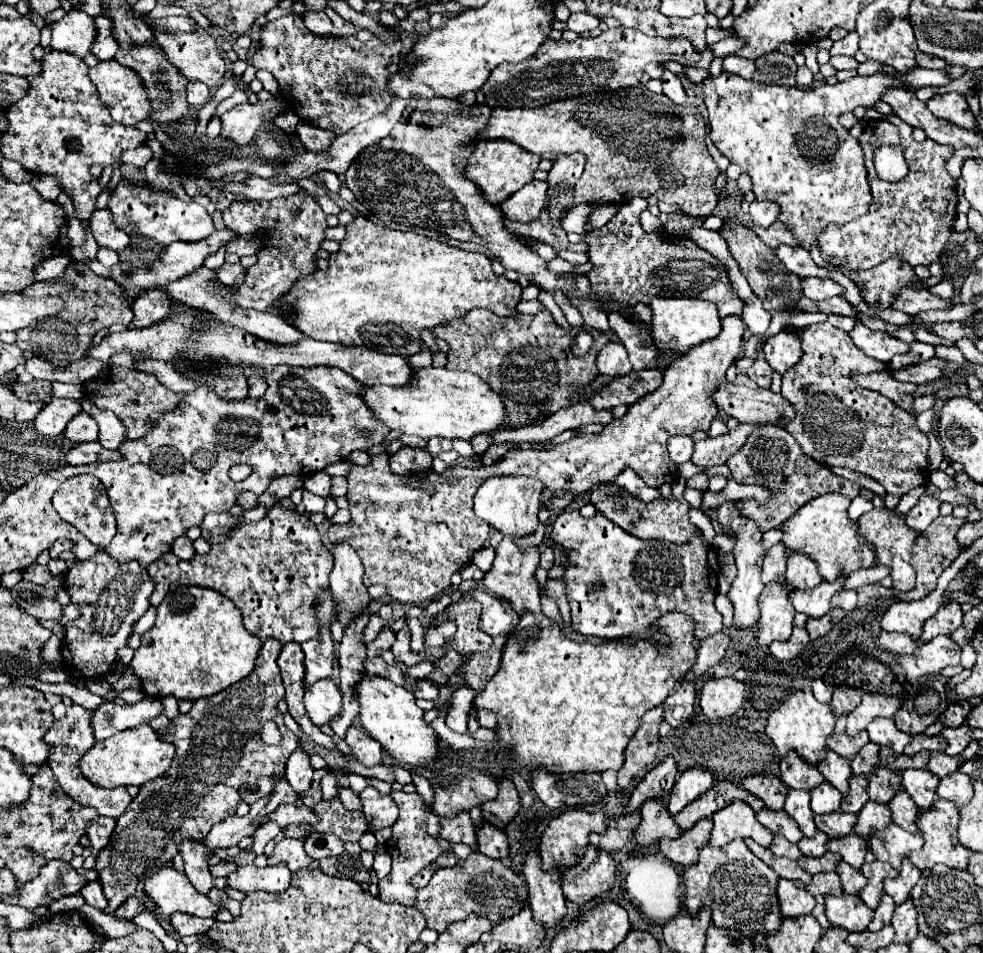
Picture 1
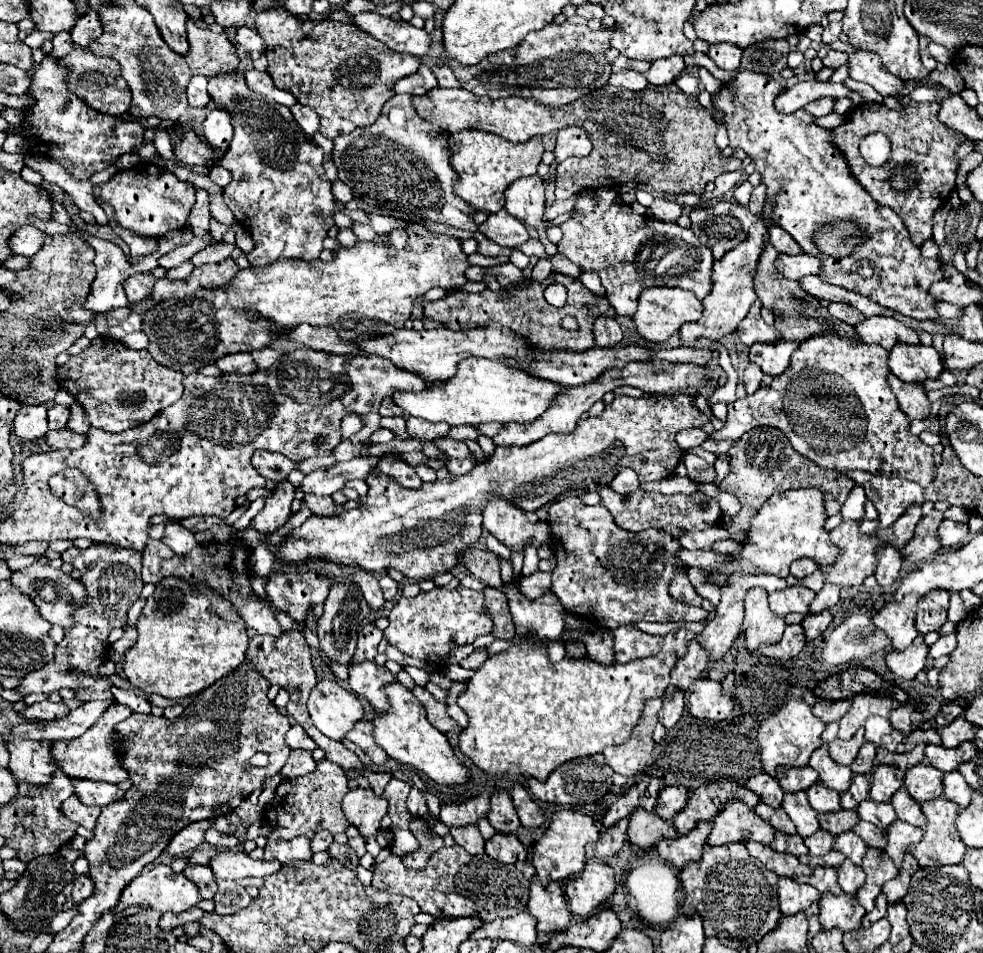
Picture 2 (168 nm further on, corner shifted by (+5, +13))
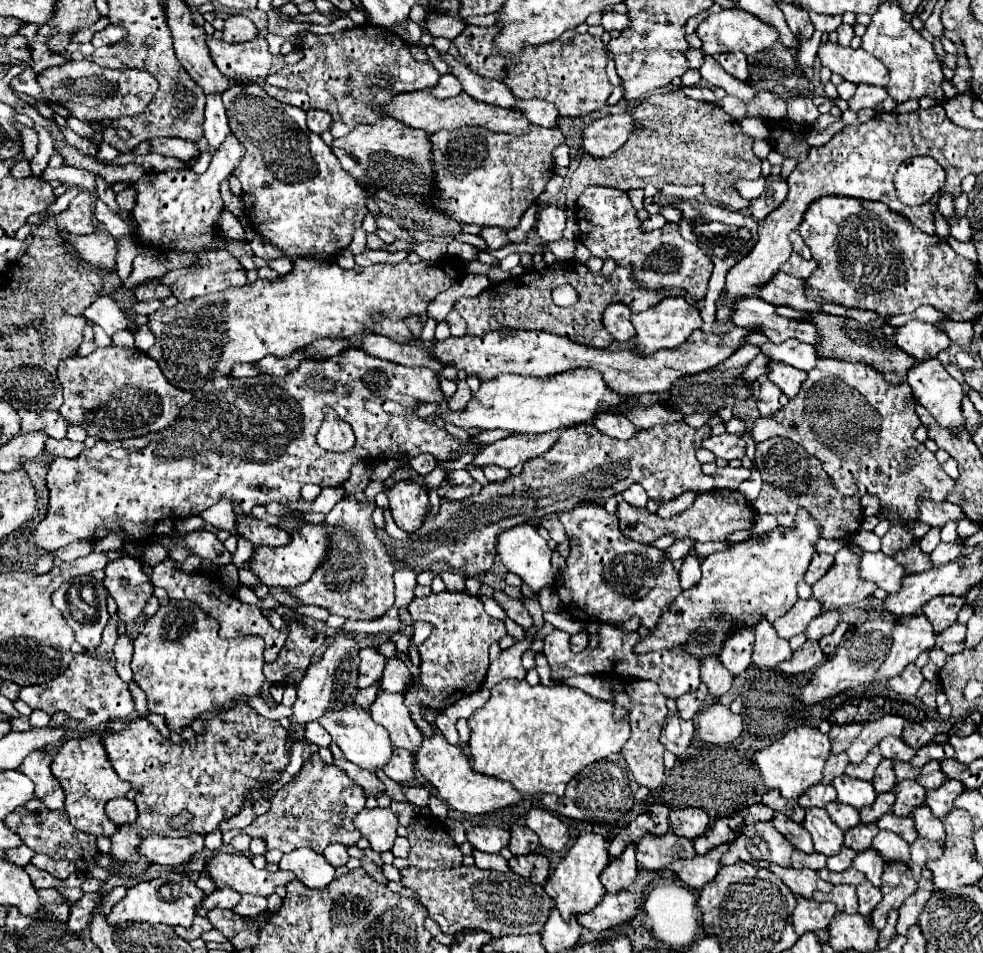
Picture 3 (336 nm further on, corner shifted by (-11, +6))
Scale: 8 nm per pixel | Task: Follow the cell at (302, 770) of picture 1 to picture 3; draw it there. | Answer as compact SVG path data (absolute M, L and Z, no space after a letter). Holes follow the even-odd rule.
M318 721L308 723L308 727L306 727L306 735L304 735L304 737L306 737L310 743L318 745L318 747L328 747L328 745L332 743L332 739L330 739L328 731L326 731L326 729L322 729Z

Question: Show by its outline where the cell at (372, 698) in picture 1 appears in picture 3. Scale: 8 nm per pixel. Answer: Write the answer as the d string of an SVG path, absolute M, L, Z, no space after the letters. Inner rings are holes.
M432 723L432 729L434 729L432 737L422 737L420 751L416 751L414 755L414 767L420 775L424 775L436 787L438 797L446 801L450 809L470 813L470 815L480 815L480 813L490 813L494 809L502 809L508 805L516 805L524 799L522 793L518 793L510 783L472 771L470 759L462 753L462 749L450 745L434 723Z

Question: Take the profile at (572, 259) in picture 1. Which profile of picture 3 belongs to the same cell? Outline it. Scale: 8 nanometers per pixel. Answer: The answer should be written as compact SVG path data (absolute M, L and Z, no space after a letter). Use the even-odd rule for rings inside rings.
M550 205L544 211L540 211L538 215L538 235L544 241L560 241L562 239L562 231L564 231L564 223L566 223L566 215L564 209Z

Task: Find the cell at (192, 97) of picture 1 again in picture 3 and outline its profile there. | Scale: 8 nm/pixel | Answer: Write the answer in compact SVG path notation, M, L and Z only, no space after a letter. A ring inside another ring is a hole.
M206 95L204 137L208 139L210 147L218 149L228 133L230 133L230 127L228 127L228 119L226 119L220 95Z

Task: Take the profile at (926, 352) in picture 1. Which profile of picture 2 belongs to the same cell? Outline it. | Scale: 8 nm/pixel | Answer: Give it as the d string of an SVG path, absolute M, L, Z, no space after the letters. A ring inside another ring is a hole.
M896 344L896 348L890 350L888 366L892 374L904 382L924 384L926 380L938 380L942 374L938 352L932 346L922 344Z

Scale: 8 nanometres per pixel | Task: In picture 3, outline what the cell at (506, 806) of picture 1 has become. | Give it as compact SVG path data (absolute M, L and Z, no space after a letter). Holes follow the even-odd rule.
M512 825L508 841L508 849L512 851L512 855L526 855L536 851L536 847L538 847L538 835L530 827Z

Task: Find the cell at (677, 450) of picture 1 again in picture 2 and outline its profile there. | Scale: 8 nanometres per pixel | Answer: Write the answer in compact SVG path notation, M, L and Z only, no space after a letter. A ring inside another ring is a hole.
M692 428L692 430L682 430L678 436L676 436L676 442L682 450L688 450L688 448L694 448L694 446L700 446L704 440L708 440L710 434L704 432L702 428Z

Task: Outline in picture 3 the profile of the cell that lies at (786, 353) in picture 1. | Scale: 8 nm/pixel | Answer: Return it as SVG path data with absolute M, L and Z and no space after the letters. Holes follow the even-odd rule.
M770 361L768 363L768 373L766 377L780 387L780 391L788 397L794 397L800 391L802 381L806 379L806 371L796 371L796 367L788 367L786 363L776 363Z

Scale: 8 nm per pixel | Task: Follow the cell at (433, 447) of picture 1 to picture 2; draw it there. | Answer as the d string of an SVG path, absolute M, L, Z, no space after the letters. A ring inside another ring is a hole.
M442 438L442 440L436 440L436 446L440 450L444 450L448 456L454 456L454 458L470 458L468 446L464 442L450 440L450 438Z

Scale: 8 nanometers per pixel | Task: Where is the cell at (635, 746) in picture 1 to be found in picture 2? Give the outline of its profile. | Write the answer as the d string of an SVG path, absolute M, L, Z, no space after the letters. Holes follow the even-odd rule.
M648 698L644 702L644 710L640 714L640 720L636 722L632 736L620 744L620 746L610 746L604 750L606 764L622 776L634 776L642 772L648 766L654 742L652 742L652 732L658 722L658 712L662 708L660 698Z

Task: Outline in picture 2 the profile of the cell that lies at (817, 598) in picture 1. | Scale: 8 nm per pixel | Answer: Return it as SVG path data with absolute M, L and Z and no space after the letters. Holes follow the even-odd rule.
M796 584L796 586L788 586L786 590L782 592L772 592L768 596L768 604L770 604L770 610L784 618L786 614L790 612L800 612L800 614L808 614L808 608L810 608L810 602L814 600L814 592Z

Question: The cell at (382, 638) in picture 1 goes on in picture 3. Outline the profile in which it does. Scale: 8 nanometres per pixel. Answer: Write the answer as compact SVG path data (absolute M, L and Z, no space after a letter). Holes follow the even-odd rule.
M366 647L360 651L360 675L358 675L358 687L370 687L372 683L380 681L382 671L388 663L388 657L378 651L378 647Z

